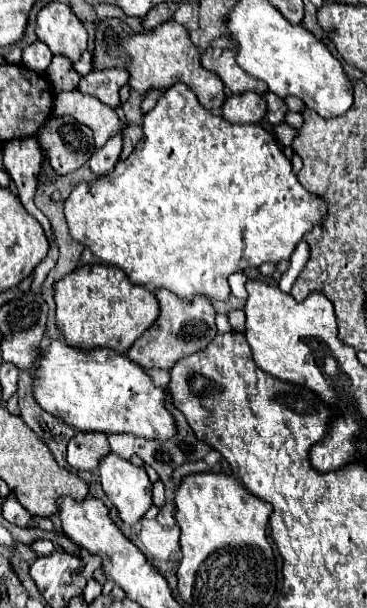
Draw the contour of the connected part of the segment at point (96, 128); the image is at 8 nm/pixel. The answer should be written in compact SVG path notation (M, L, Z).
M78 90L72 92L54 92L54 100L64 100L64 114L78 114L86 126L92 128L96 146L102 146L106 138L120 134L124 128L116 116L116 112L98 102L94 96L80 94Z

